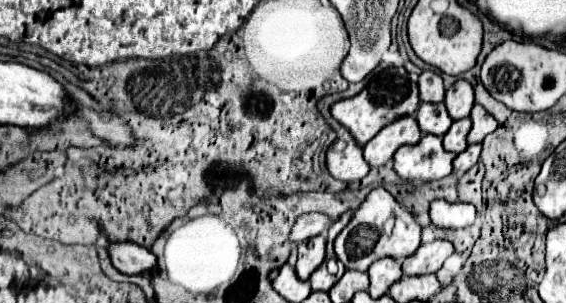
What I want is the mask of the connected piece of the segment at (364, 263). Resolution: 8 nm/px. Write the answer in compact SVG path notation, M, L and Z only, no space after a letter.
M377 187L369 193L365 203L353 213L349 225L337 235L335 239L335 255L345 265L345 269L367 271L373 261L383 257L391 259L405 259L417 251L421 245L421 227L415 223L413 215L405 211L391 193L383 187Z

